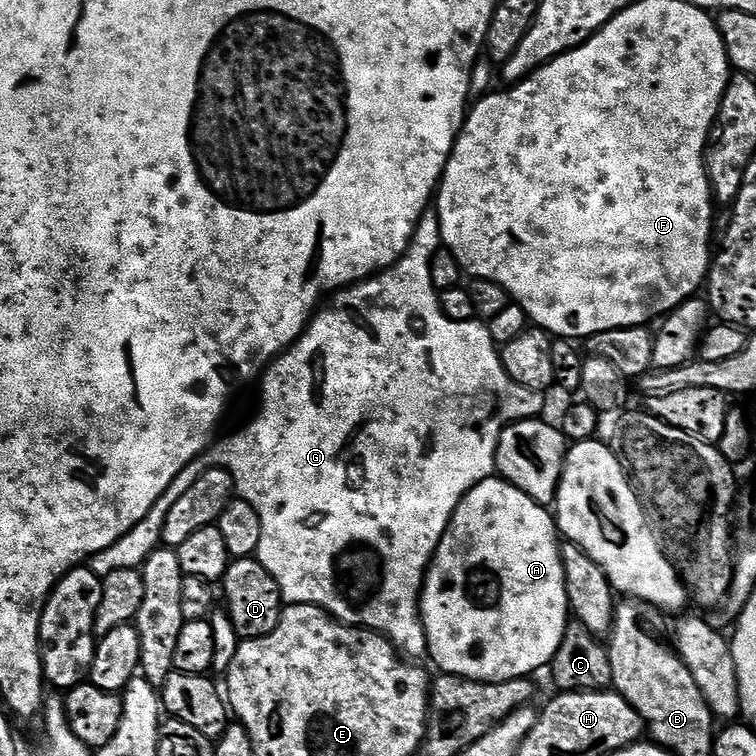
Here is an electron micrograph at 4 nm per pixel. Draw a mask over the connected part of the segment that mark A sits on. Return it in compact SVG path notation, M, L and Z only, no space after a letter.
M489 478L478 482L460 499L460 505L454 510L448 531L440 540L436 552L432 555L432 564L424 576L424 589L420 591L420 620L424 623L424 633L428 639L428 656L440 667L441 673L450 676L461 676L467 680L481 680L487 684L501 684L507 680L523 680L531 677L531 672L539 668L547 669L552 663L558 646L570 623L570 609L566 594L566 578L560 557L561 541L553 513L545 505L534 502L522 490L514 487L509 480Z

